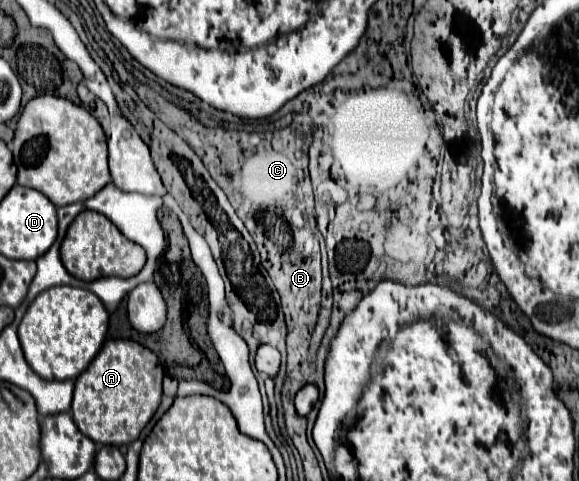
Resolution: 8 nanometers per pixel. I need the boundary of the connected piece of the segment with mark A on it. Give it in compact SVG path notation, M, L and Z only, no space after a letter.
M109 340L75 380L71 414L77 428L97 444L123 446L139 438L161 404L165 370L157 356L133 340Z

